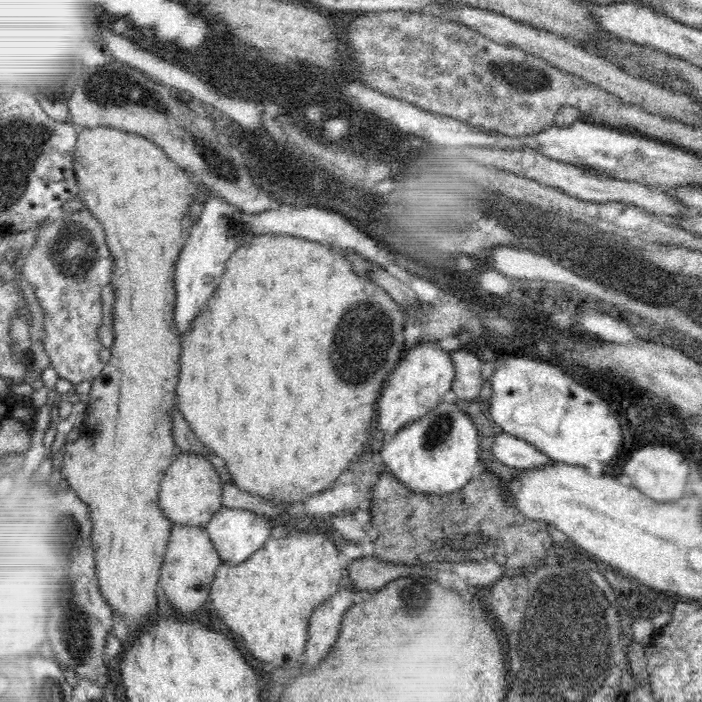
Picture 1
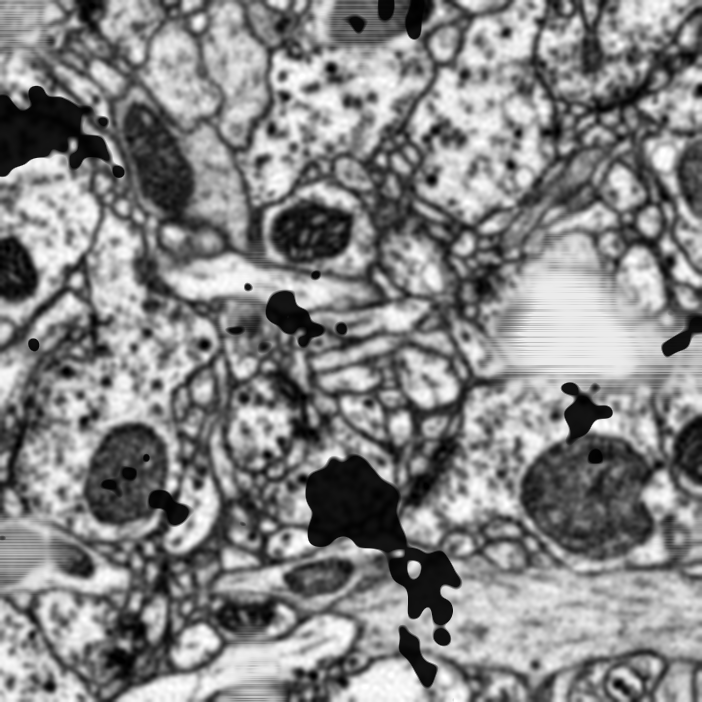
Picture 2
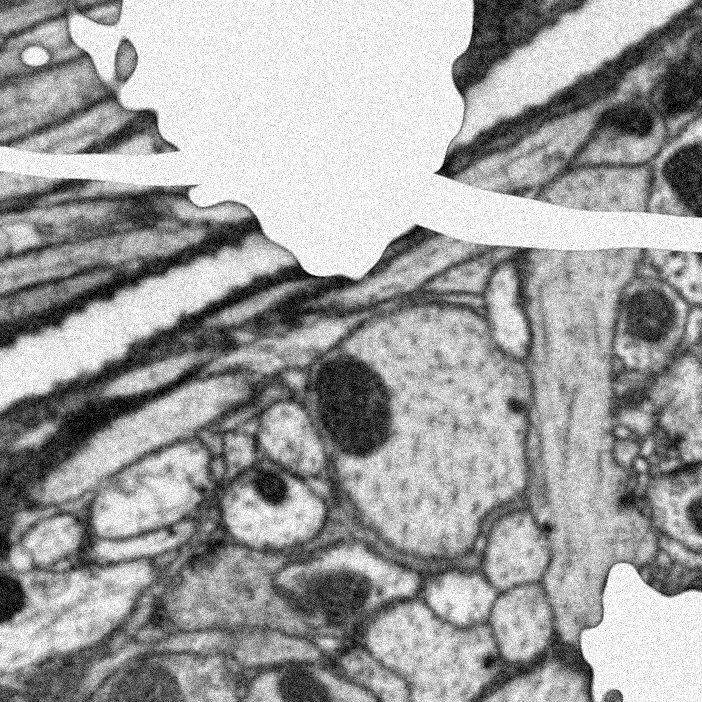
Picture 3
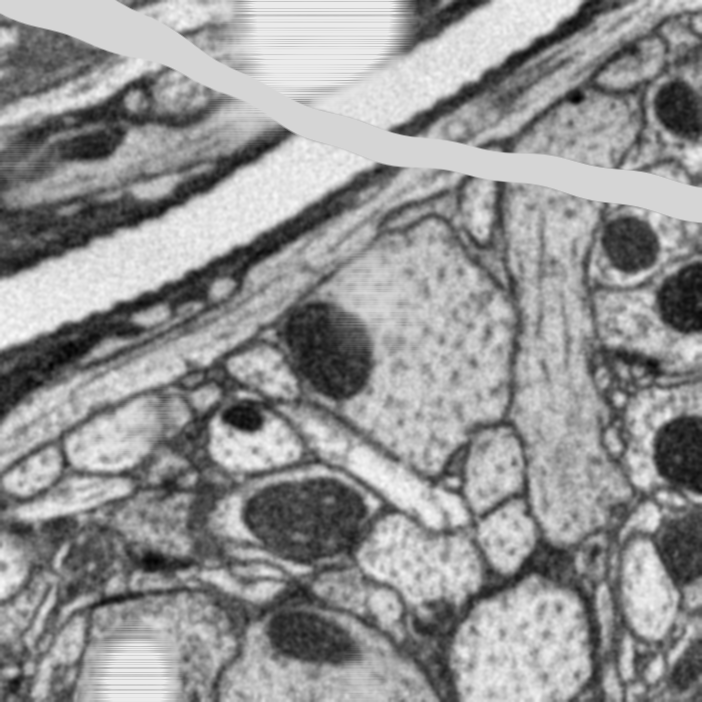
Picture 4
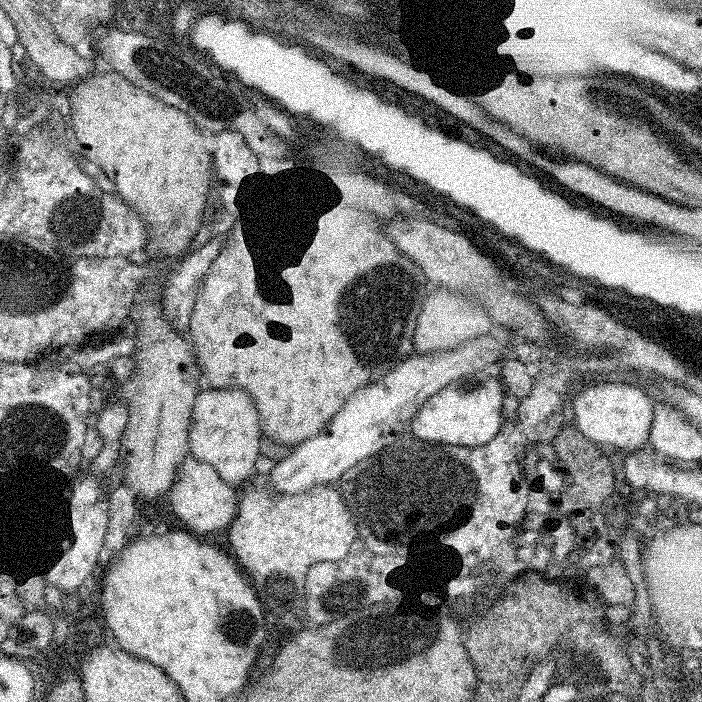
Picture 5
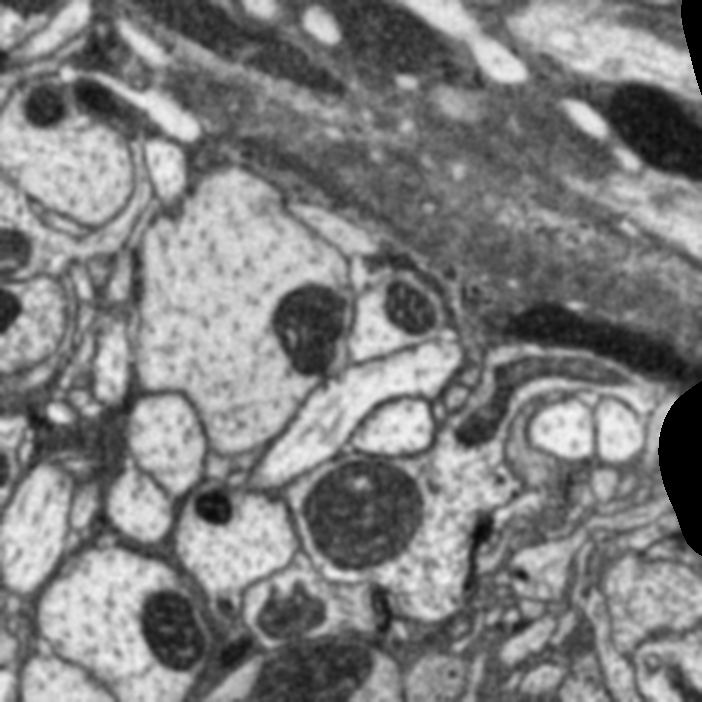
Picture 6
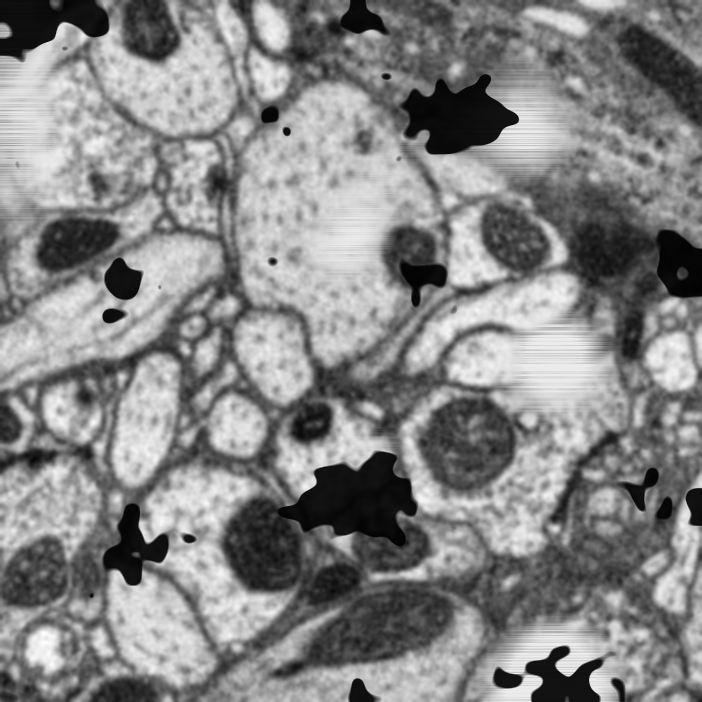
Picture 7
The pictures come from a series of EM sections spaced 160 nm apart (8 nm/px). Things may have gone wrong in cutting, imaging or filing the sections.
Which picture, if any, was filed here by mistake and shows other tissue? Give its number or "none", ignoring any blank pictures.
2

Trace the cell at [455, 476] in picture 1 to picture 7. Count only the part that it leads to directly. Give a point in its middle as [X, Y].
[492, 358]

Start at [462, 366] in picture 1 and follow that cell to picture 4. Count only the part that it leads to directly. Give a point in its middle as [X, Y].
[202, 399]

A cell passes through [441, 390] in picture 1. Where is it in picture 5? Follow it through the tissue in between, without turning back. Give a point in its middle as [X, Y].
[449, 319]

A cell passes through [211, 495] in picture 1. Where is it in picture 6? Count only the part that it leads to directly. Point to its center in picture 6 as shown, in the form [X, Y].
[165, 437]

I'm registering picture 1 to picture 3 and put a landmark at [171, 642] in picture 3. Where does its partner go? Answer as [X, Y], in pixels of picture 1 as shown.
[540, 566]

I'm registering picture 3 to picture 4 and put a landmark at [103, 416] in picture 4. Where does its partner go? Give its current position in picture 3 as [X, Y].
[122, 473]

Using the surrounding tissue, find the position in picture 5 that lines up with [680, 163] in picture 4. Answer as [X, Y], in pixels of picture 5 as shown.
[40, 174]

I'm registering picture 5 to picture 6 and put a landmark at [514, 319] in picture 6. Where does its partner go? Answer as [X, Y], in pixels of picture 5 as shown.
[580, 302]

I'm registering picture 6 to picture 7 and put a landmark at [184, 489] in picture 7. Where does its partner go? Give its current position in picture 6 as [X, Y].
[87, 558]

